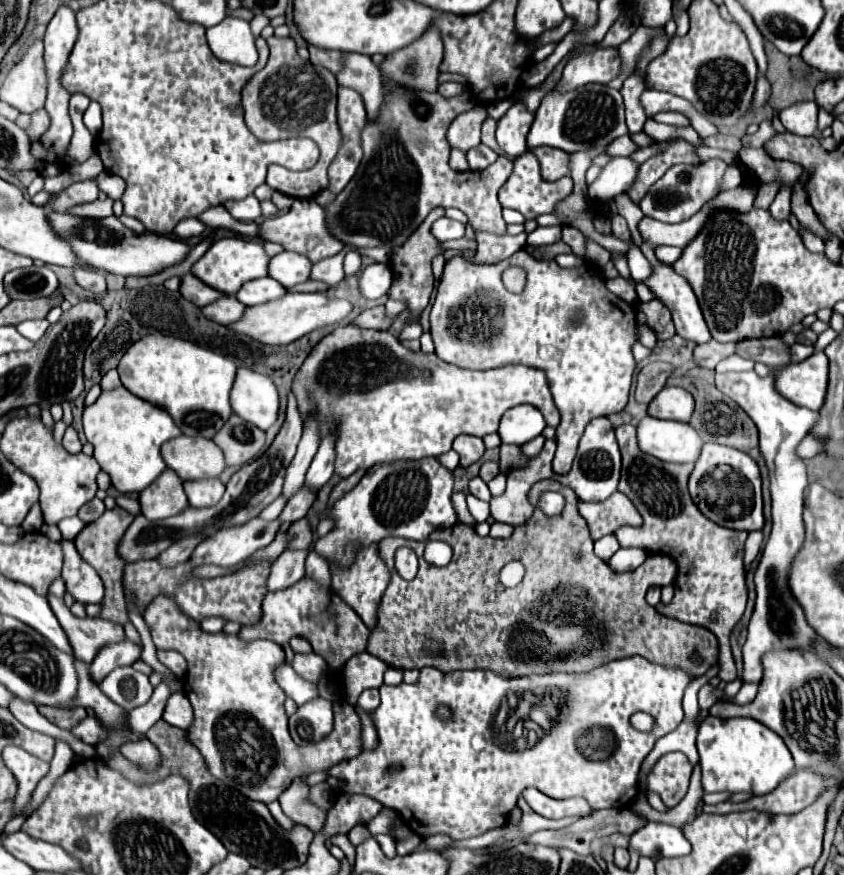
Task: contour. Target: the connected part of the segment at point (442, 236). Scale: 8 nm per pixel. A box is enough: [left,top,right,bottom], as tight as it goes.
[431,218,465,242]

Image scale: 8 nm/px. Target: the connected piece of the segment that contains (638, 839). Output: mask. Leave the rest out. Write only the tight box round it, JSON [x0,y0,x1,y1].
[629,822,691,858]

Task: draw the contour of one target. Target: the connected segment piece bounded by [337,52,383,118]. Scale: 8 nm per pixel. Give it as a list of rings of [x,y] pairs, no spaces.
[[[343,52],[343,70],[337,74],[337,82],[357,90],[365,102],[367,116],[375,118],[383,102],[383,80],[379,66],[375,66],[369,56]]]

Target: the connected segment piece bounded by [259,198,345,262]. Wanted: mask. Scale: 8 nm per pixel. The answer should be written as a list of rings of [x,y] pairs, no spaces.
[[[313,198],[295,200],[287,214],[263,220],[263,222],[259,222],[259,226],[261,226],[261,234],[259,234],[261,240],[279,242],[281,246],[285,246],[285,250],[293,250],[293,252],[305,254],[311,262],[317,262],[317,260],[327,258],[327,256],[335,256],[345,246],[343,242],[339,242],[327,230],[327,214],[323,214],[323,208]]]

